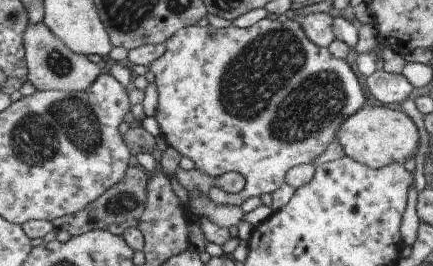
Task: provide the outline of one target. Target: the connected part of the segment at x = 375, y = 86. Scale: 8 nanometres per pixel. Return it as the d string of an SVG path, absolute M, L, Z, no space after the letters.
M375 70L365 79L369 93L383 105L399 103L413 91L413 86L399 72Z

